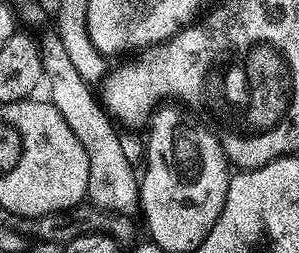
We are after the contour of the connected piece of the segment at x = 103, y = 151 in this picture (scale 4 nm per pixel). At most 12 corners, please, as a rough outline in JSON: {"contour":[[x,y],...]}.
{"contour":[[59,34],[42,49],[50,103],[90,158],[87,199],[135,213],[138,172]]}

